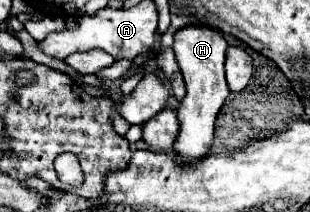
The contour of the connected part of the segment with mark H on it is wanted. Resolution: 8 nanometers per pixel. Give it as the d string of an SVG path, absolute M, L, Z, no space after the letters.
M205 24L183 26L179 28L179 32L175 32L173 50L187 84L187 96L179 104L181 128L173 150L179 154L183 162L195 162L197 158L203 158L209 152L209 146L213 142L215 116L221 110L225 98L229 96L229 86L225 82L225 70L223 70L227 48L229 44L223 38L223 34Z

